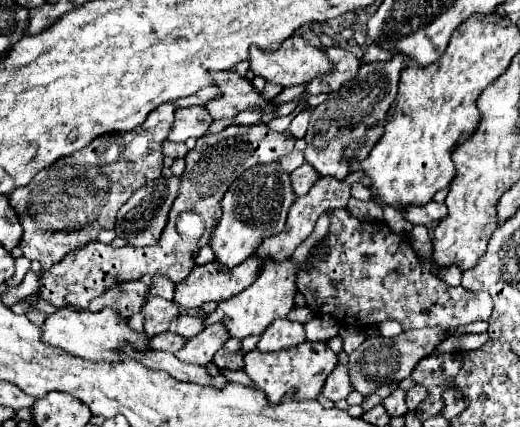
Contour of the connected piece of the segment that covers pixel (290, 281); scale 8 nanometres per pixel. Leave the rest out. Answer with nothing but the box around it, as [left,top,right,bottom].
[205,261,301,341]

